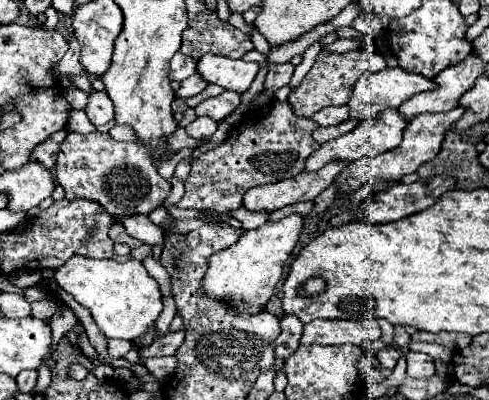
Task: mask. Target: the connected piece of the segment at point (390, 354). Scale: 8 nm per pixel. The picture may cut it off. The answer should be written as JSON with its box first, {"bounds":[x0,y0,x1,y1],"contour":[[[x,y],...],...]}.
{"bounds":[377,349,401,369],"contour":[[[383,349],[383,351],[377,353],[379,365],[381,365],[381,367],[387,367],[387,369],[393,369],[393,367],[397,365],[399,357],[401,357],[401,353],[399,353],[397,349]]]}

